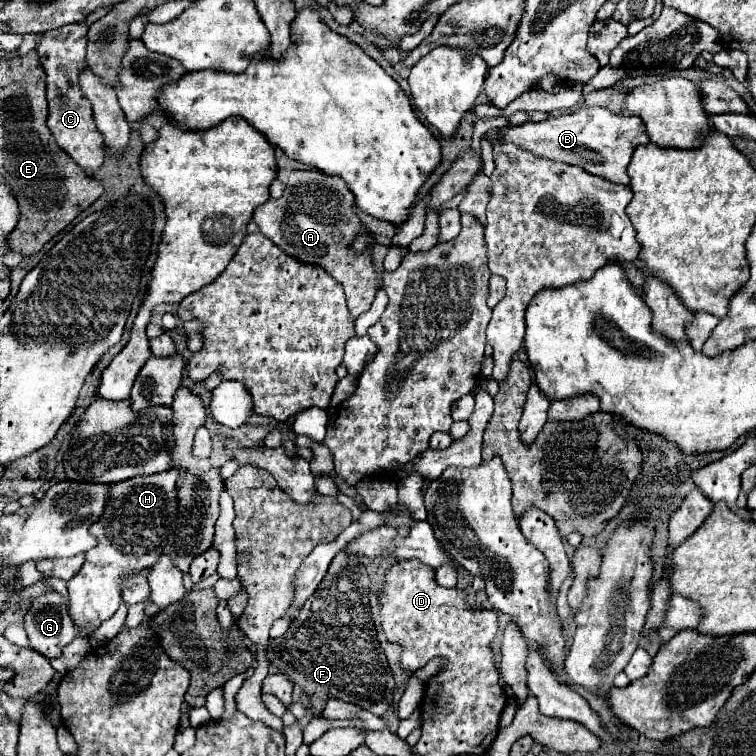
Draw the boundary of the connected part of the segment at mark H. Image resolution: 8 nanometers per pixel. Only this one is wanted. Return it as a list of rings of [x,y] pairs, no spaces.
[[[168,469],[164,473],[132,477],[108,485],[104,513],[100,521],[90,527],[98,545],[86,551],[82,569],[68,581],[70,615],[76,623],[98,627],[102,621],[110,619],[122,603],[120,585],[124,585],[124,577],[152,567],[160,559],[176,519],[176,481],[180,477],[184,477],[180,469]]]

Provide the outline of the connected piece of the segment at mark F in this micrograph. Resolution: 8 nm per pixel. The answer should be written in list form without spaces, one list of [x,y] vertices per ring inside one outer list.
[[[342,549],[332,559],[328,573],[320,581],[318,589],[304,603],[300,617],[296,617],[290,623],[290,629],[286,631],[286,635],[278,639],[268,639],[266,659],[304,691],[304,695],[310,699],[308,711],[312,717],[318,717],[322,713],[330,697],[338,697],[342,701],[362,705],[364,709],[368,709],[378,717],[384,717],[392,709],[392,693],[396,687],[396,679],[386,663],[386,655],[378,641],[376,625],[372,621],[372,611],[368,601],[370,601],[370,577],[366,569],[360,563],[360,557],[348,557],[348,553],[344,553]]]

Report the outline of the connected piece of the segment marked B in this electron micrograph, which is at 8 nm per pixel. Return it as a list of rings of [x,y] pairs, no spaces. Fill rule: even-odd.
[[[580,107],[574,113],[562,113],[538,123],[508,125],[498,129],[498,139],[494,145],[512,143],[518,149],[530,151],[538,157],[548,157],[568,165],[578,165],[592,175],[606,177],[616,183],[628,185],[630,177],[626,167],[638,145],[648,143],[648,133],[640,117],[636,115],[618,115],[604,107]]]

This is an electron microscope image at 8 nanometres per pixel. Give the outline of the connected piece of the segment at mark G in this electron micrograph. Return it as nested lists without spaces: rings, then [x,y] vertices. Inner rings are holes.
[[[48,593],[32,603],[24,617],[30,647],[48,659],[62,655],[62,649],[76,637],[68,607],[58,593]]]

